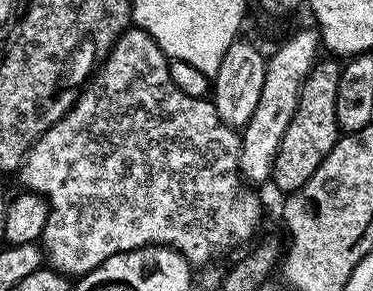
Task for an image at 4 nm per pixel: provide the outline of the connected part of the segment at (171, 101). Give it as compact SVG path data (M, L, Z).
M128 27L116 39L111 52L102 58L97 72L88 80L85 88L75 100L75 106L57 123L53 123L53 127L49 127L49 131L45 131L45 135L41 135L41 139L37 139L37 143L27 152L27 157L23 160L17 177L23 180L24 190L44 197L47 201L47 222L43 228L41 248L45 254L46 264L56 269L58 273L82 275L93 271L101 263L105 263L105 259L113 255L134 249L144 249L147 245L166 245L169 249L176 249L186 261L191 262L192 266L203 267L210 262L207 260L214 253L219 253L222 249L231 249L234 245L239 245L254 235L263 209L259 206L258 195L255 194L258 192L248 187L243 178L239 176L240 134L220 119L215 110L214 100L207 98L206 101L203 97L190 97L189 94L182 93L175 86L174 79L171 78L170 67L172 68L169 59L163 54L161 47L157 47L155 40L144 29Z

